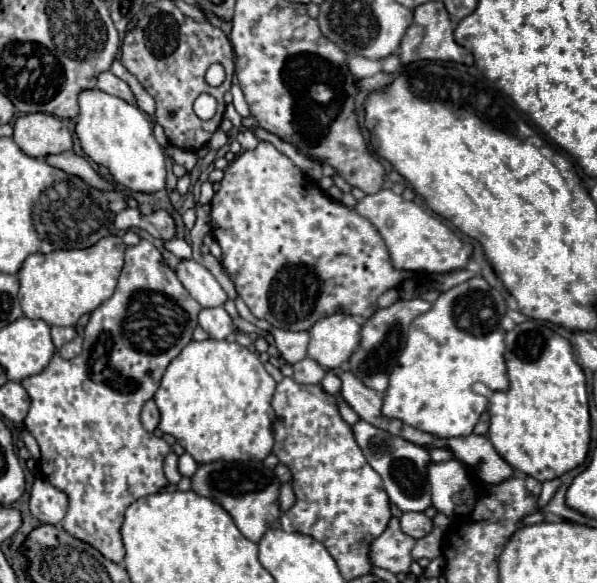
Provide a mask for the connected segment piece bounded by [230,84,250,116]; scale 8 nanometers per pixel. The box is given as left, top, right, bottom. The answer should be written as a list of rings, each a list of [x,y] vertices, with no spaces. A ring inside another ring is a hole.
[[[232,84],[230,92],[232,92],[232,96],[234,96],[234,102],[232,102],[232,104],[234,104],[236,112],[238,112],[240,116],[250,116],[250,110],[248,110],[248,104],[246,104],[246,100],[244,100],[244,94],[242,94],[240,86],[238,86],[238,84]]]

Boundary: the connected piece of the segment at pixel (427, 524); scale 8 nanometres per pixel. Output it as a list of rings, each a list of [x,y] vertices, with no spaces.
[[[404,512],[400,516],[402,532],[412,538],[422,538],[432,530],[432,520],[424,512]]]

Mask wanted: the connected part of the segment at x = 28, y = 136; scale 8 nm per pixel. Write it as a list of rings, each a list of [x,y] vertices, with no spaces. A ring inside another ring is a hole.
[[[44,112],[24,114],[14,122],[12,140],[32,158],[72,150],[72,134],[60,118]]]

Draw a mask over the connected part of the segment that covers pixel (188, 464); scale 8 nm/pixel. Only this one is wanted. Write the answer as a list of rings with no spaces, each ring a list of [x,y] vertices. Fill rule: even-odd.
[[[182,454],[180,456],[180,460],[178,460],[178,472],[182,476],[188,476],[190,478],[196,472],[196,468],[198,468],[198,464],[194,462],[194,458],[190,454]]]

